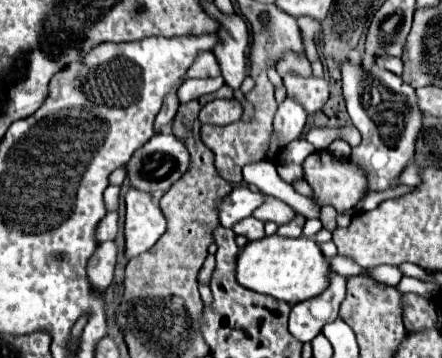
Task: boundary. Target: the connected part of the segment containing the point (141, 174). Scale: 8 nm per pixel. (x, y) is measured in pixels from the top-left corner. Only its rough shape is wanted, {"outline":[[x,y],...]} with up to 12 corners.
{"outline":[[154,135],[124,165],[130,187],[166,193],[188,169],[186,147]]}

